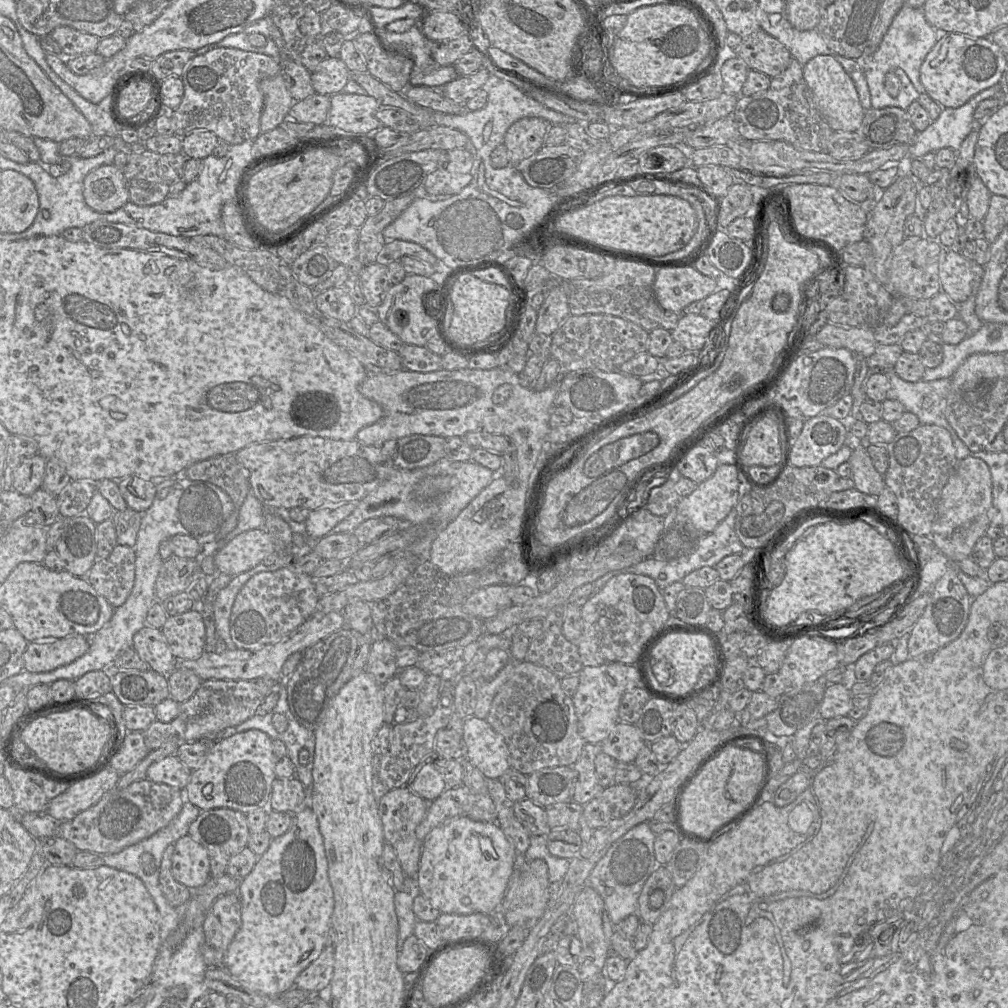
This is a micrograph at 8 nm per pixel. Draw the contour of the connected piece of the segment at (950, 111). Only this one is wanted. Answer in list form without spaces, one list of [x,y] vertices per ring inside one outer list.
[[[1000,84],[982,90],[958,108],[943,108],[939,117],[922,132],[918,132],[915,142],[909,146],[909,155],[920,159],[929,152],[942,148],[959,150],[970,132],[977,128],[974,112],[978,105],[1001,91]]]

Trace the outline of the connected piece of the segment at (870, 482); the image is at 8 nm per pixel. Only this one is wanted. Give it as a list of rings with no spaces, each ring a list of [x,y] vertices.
[[[860,445],[848,460],[852,470],[854,488],[865,495],[878,496],[885,487],[884,477],[873,466],[866,447]]]

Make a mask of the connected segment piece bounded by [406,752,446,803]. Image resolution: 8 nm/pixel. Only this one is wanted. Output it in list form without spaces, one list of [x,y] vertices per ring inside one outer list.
[[[435,752],[430,753],[413,770],[406,785],[429,803],[437,799],[446,789],[444,779],[437,768],[441,759],[443,758]]]

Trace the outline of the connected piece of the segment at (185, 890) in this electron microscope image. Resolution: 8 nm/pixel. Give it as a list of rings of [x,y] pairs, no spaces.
[[[170,844],[164,851],[159,873],[159,883],[168,902],[173,907],[179,907],[189,902],[192,890],[176,881],[173,877],[172,855],[174,850],[174,844]]]

